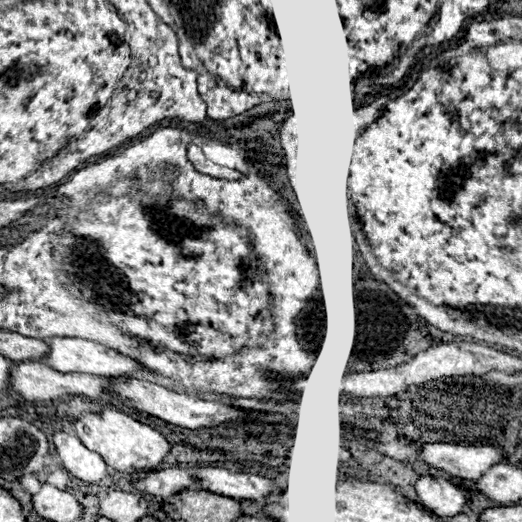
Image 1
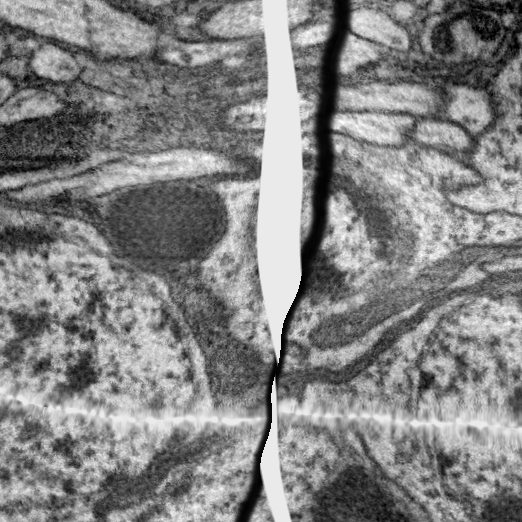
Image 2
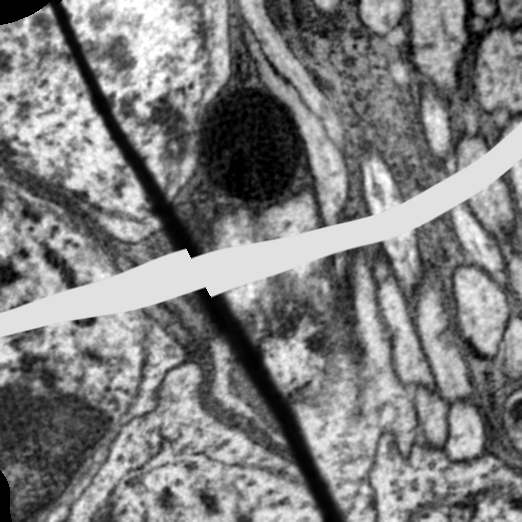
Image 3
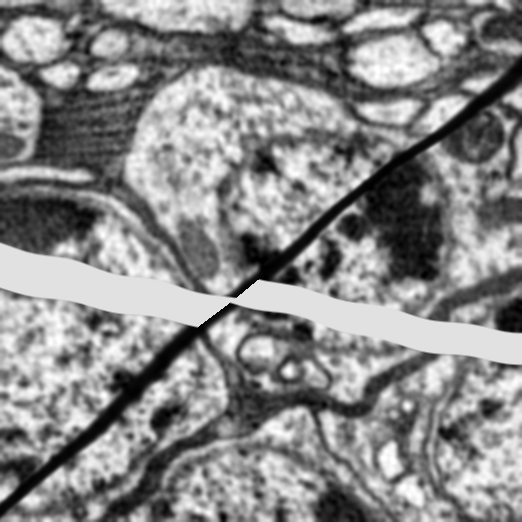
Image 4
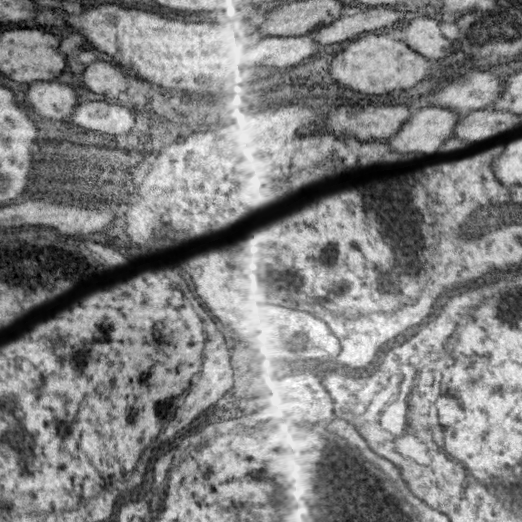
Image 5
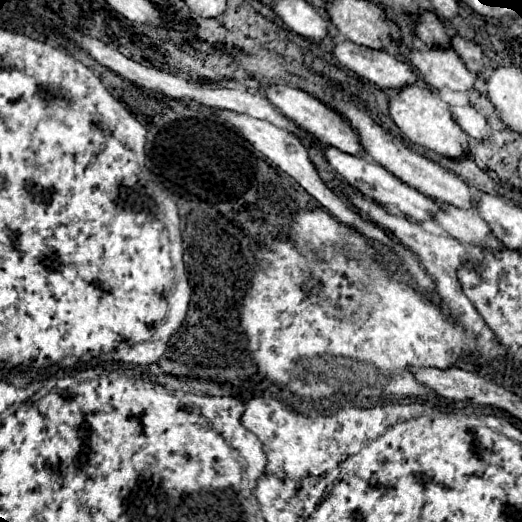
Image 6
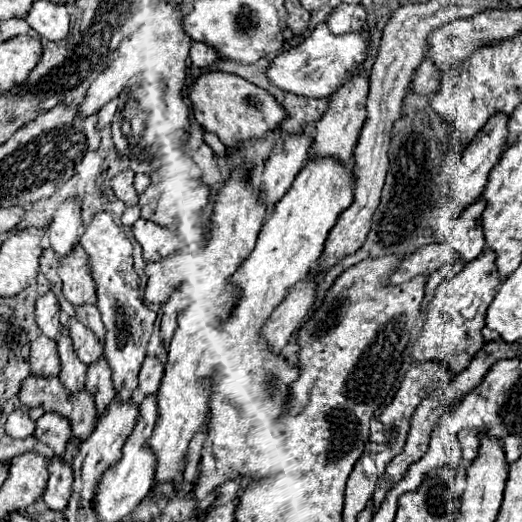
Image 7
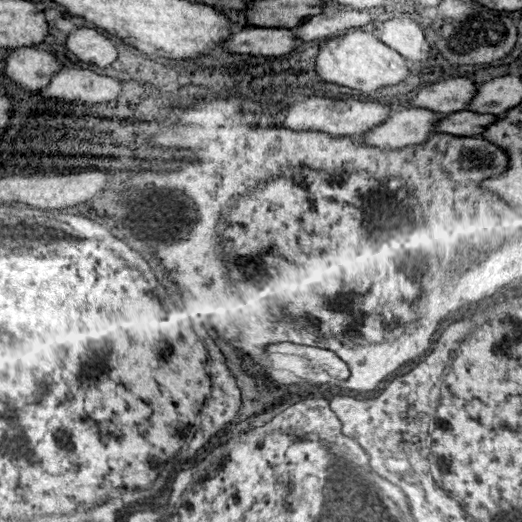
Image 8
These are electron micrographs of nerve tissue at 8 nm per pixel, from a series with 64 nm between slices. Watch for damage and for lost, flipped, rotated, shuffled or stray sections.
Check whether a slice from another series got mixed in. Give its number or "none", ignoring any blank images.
7

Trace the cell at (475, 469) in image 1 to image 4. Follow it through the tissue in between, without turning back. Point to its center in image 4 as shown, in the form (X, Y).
(109, 78)

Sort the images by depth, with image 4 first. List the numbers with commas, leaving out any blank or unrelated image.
4, 5, 8, 1, 2, 3, 6

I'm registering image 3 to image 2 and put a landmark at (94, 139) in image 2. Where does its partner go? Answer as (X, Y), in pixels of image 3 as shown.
(312, 65)

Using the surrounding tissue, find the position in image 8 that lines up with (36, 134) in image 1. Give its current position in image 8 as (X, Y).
(478, 372)

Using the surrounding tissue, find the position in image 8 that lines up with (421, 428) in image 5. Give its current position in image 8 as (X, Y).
(422, 458)

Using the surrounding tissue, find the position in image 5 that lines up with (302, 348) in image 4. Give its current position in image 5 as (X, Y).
(316, 320)

